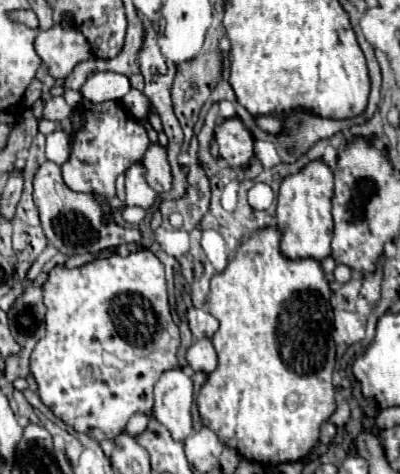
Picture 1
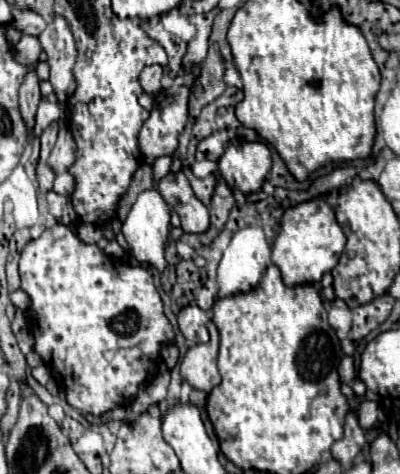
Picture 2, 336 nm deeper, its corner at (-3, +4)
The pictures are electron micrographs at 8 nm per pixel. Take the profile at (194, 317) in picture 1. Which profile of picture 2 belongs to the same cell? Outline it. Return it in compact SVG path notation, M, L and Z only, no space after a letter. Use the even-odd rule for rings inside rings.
M198 306L182 308L178 314L178 326L188 346L194 346L198 342L208 342L210 338L206 330L206 314Z

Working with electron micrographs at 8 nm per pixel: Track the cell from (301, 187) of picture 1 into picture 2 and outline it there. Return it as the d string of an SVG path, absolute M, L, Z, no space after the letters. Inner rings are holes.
M320 196L284 212L282 230L272 246L272 264L282 272L282 280L286 286L318 284L322 276L326 272L332 272L332 268L336 266L336 260L340 258L344 244L346 236L340 230L332 208Z

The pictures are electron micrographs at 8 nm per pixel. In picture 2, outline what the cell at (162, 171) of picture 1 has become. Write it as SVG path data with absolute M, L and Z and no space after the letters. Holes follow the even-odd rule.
M178 172L178 174L168 174L158 182L158 192L160 196L176 210L180 216L180 226L188 234L200 234L208 230L210 216L208 208L194 196L188 178Z

